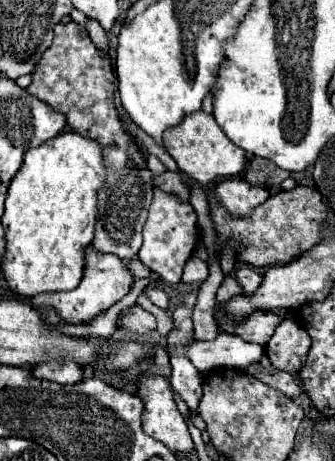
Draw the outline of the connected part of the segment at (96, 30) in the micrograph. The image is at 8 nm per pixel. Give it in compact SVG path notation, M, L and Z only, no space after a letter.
M88 20L88 34L92 38L92 42L96 44L96 48L104 54L108 54L108 34L104 30L100 30L100 26L96 26L96 22Z

